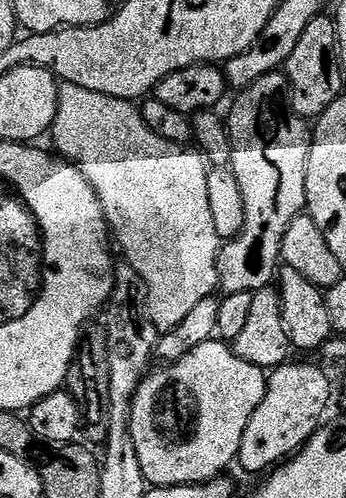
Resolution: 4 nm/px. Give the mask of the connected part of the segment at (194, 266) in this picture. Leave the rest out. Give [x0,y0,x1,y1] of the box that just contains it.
[50,83,222,332]

